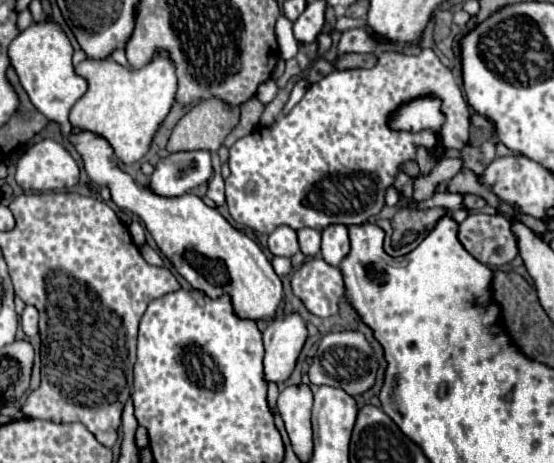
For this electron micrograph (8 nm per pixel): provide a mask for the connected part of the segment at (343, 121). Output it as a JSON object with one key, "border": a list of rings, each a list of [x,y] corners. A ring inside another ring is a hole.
{"border":[[[425,48],[415,56],[383,52],[371,70],[345,70],[327,74],[307,88],[301,102],[287,116],[280,116],[271,126],[255,130],[229,148],[231,174],[225,180],[229,214],[241,226],[261,234],[271,234],[283,224],[295,230],[303,226],[323,230],[329,224],[349,226],[367,222],[371,216],[381,212],[385,204],[385,190],[393,184],[399,164],[413,160],[417,146],[435,146],[437,142],[433,132],[393,132],[387,128],[387,118],[399,104],[431,92],[441,98],[441,110],[447,118],[439,134],[441,144],[445,148],[461,150],[469,138],[469,108],[459,86],[455,84],[451,70],[439,62],[433,50]]]}

